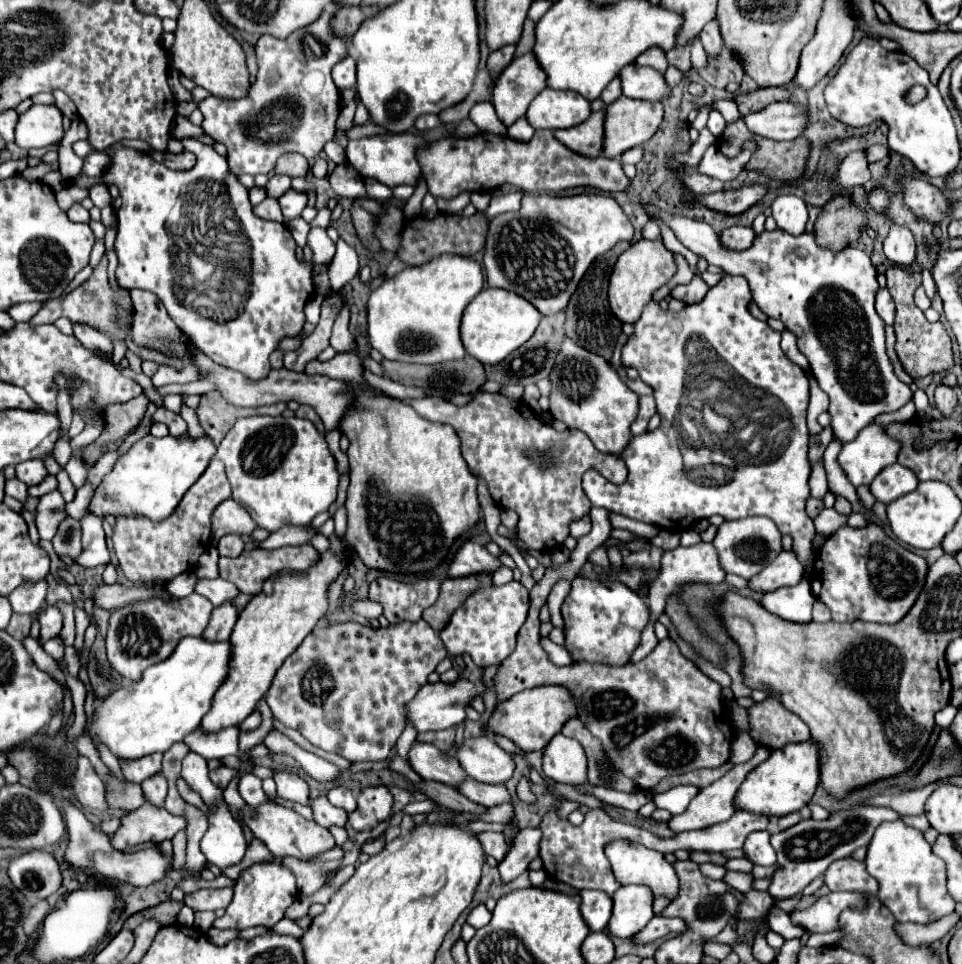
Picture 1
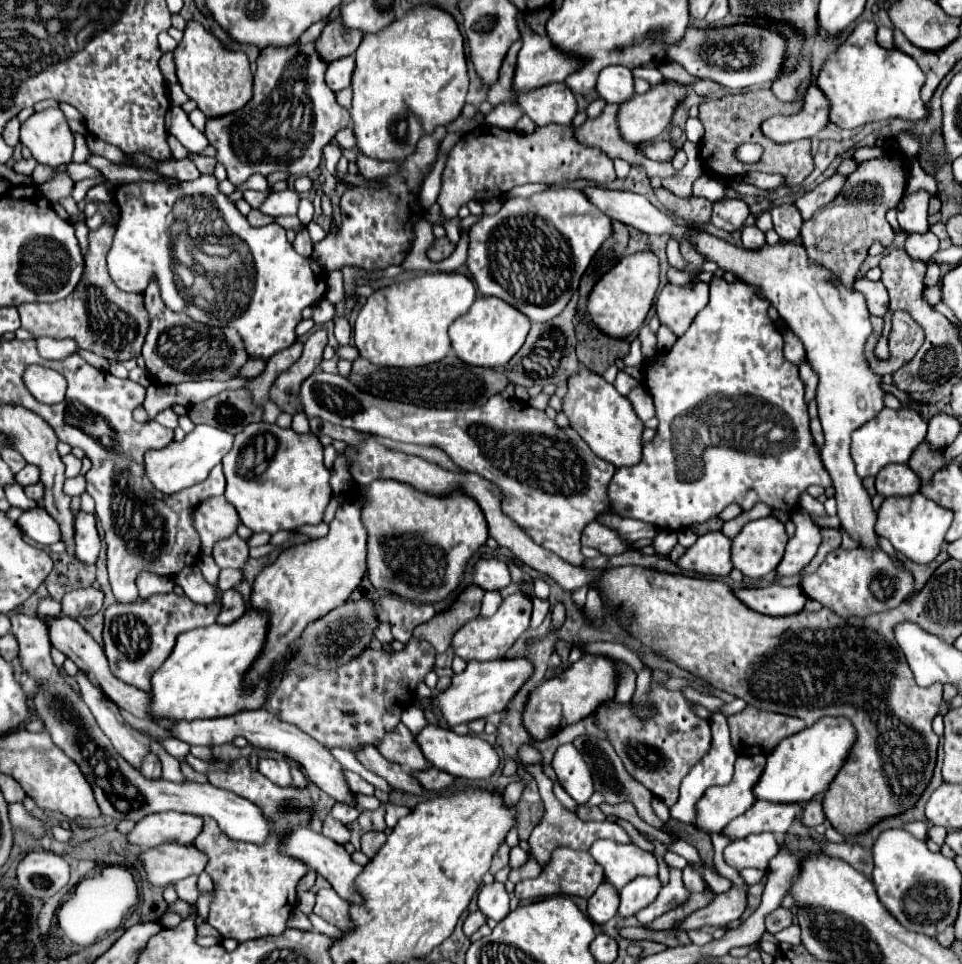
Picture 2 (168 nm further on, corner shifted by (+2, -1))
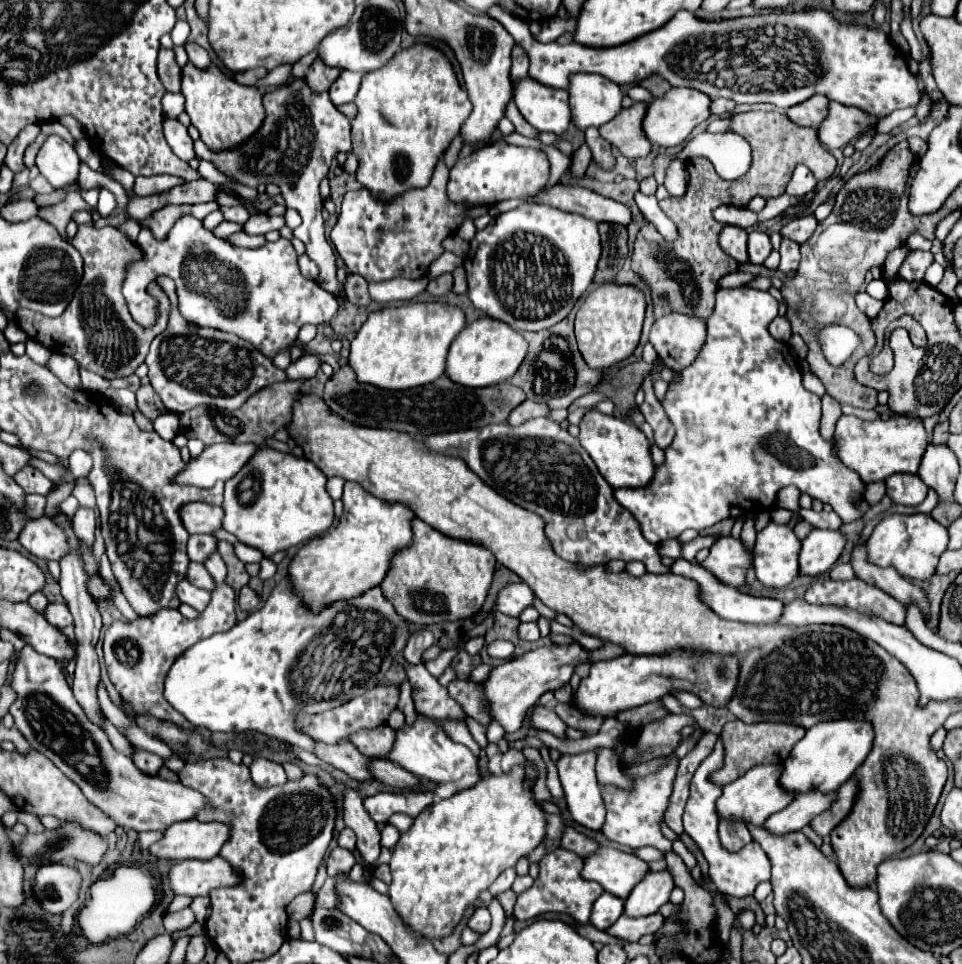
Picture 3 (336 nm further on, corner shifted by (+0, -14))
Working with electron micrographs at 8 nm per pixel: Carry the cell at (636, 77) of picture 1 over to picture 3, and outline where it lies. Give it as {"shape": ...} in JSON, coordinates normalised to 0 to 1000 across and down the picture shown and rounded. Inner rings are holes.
{"shape":[[[597,77],[593,81],[590,89],[593,98],[593,112],[595,112],[595,127],[603,133],[609,135],[611,131],[626,131],[634,127],[647,112],[647,93],[640,85],[624,79],[624,77]]]}

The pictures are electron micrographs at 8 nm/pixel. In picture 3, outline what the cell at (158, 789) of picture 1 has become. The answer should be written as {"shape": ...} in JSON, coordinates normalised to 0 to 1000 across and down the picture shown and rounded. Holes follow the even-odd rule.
{"shape":[[[141,776],[141,782],[139,782],[139,790],[141,795],[150,801],[150,803],[158,803],[158,805],[164,805],[164,799],[166,795],[170,795],[170,788],[154,778],[148,778],[148,776]]]}

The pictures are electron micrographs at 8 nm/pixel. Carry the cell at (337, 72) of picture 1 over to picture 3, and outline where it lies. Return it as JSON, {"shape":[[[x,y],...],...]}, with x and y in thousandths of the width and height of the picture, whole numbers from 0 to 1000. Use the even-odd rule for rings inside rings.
{"shape":[[[356,73],[356,77],[349,81],[349,85],[343,89],[343,104],[353,110],[360,106],[366,106],[372,91],[374,91],[374,83],[376,77],[374,75],[364,75],[364,73]]]}

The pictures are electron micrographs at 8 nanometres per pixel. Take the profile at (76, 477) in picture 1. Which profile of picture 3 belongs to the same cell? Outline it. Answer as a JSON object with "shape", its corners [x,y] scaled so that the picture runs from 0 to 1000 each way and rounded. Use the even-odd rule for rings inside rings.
{"shape":[[[33,475],[31,482],[42,488],[45,492],[48,492],[56,502],[60,502],[60,498],[67,496],[67,485],[62,485],[60,481],[50,481],[50,479],[46,479],[46,477]]]}

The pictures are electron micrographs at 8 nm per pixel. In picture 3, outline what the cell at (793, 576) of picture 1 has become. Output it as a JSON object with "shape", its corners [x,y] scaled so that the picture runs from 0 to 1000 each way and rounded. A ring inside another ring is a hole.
{"shape":[[[846,548],[836,560],[832,571],[832,598],[850,598],[865,589],[877,571],[877,556],[871,550]]]}

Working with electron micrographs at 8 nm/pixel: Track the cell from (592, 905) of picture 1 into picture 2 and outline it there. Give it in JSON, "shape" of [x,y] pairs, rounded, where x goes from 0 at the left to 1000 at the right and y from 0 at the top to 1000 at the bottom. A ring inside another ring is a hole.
{"shape":[[[626,916],[620,926],[611,933],[611,949],[622,957],[628,960],[634,955],[642,945],[642,924],[634,916]]]}

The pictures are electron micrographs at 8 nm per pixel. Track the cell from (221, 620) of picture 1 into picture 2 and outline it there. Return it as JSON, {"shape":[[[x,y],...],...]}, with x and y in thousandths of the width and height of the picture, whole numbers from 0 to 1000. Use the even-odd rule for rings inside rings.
{"shape":[[[237,611],[231,615],[231,636],[227,638],[227,646],[231,648],[243,646],[254,638],[254,634],[256,634],[256,626],[252,617],[245,611]]]}

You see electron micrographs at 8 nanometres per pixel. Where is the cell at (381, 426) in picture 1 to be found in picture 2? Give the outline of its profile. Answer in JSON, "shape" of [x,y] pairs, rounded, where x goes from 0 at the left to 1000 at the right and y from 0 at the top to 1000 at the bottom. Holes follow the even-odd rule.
{"shape":[[[389,499],[380,513],[376,540],[383,549],[383,601],[391,611],[401,611],[422,623],[455,626],[478,609],[493,574],[507,561],[507,545],[501,528],[482,511],[449,516],[414,499]]]}

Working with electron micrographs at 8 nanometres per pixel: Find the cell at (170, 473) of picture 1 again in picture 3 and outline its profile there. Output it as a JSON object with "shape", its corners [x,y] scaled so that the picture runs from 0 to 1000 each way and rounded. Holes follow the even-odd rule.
{"shape":[[[220,461],[206,475],[198,475],[193,485],[181,494],[185,504],[220,506],[227,498],[241,496],[262,473],[264,461]]]}

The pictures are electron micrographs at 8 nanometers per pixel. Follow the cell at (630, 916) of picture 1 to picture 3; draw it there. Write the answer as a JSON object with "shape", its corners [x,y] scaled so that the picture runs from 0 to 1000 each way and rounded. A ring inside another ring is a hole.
{"shape":[[[694,902],[676,905],[651,932],[649,948],[655,952],[663,952],[684,946],[696,934],[699,921],[701,915]]]}

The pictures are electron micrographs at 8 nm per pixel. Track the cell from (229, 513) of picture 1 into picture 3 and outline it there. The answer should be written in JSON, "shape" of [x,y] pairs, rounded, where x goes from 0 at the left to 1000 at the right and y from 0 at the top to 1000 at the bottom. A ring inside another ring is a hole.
{"shape":[[[200,521],[187,529],[195,554],[222,554],[231,548],[233,529],[229,525]]]}

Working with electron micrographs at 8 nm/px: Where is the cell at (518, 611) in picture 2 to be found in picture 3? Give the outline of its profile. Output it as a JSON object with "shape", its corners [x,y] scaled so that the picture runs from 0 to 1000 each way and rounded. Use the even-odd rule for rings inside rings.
{"shape":[[[557,645],[541,647],[536,656],[538,656],[538,662],[541,662],[541,664],[549,664],[549,666],[557,666],[557,664],[561,662],[561,656],[559,656],[559,649],[557,649]]]}

